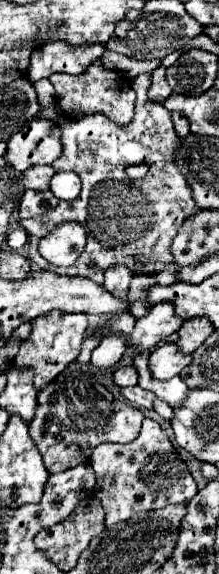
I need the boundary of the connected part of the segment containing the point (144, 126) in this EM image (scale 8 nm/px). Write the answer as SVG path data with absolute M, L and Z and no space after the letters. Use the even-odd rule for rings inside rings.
M138 74L132 80L132 88L138 94L138 100L134 120L128 126L120 128L102 114L92 114L84 116L82 120L68 120L60 124L64 152L58 160L54 160L52 168L56 172L76 172L82 178L82 192L72 202L60 200L54 210L42 216L20 220L22 228L30 236L30 260L42 270L84 276L96 280L96 284L104 282L104 270L114 264L124 264L132 274L156 274L168 264L176 268L176 274L180 272L170 246L176 238L176 232L180 230L180 224L188 216L196 214L198 208L192 200L192 188L188 188L182 172L176 168L176 164L172 164L172 160L176 160L176 140L180 138L176 136L172 114L162 104L148 98L148 88L152 84L150 78L150 74ZM140 162L148 164L148 176L142 180L130 180L126 176L126 168ZM64 222L78 222L86 230L84 254L80 254L80 260L68 268L46 262L38 252L38 242ZM92 262L96 268L90 266Z

